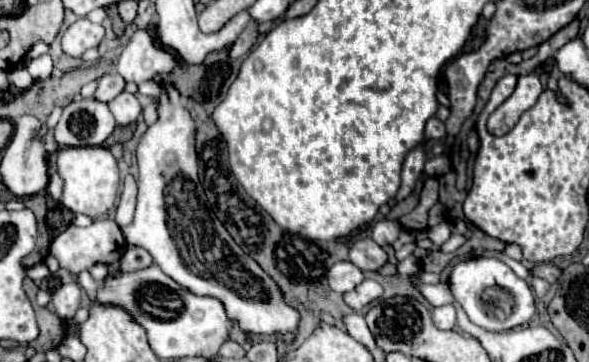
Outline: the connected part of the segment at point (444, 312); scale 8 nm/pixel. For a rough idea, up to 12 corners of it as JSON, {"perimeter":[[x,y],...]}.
{"perimeter":[[452,305],[432,311],[438,329],[454,329],[456,309]]}

